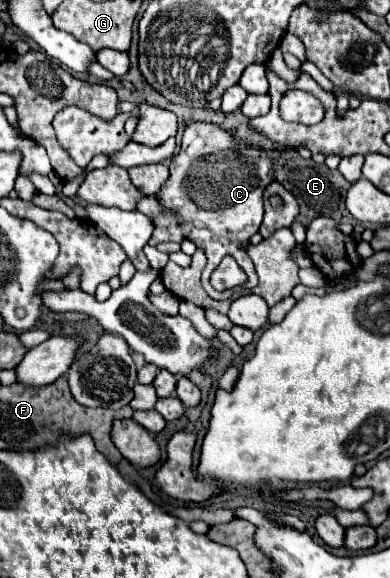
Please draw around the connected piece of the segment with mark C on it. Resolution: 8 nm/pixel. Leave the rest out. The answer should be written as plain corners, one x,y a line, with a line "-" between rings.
193,122
181,140
181,150
173,158
169,166
169,180
163,184
159,192
159,200
167,210
173,210
175,216
157,216
155,232
149,240
151,246
173,240
181,242
183,238
191,238
197,246
205,248
207,266
201,276
203,290
219,300
219,292
209,284
211,272
219,266
225,256
233,256
237,264
247,272
249,280
243,288
255,288
257,272
251,258
243,252
249,244
249,238
259,230
263,220
263,190
269,182
275,180
271,160
257,148
245,146
233,140
233,136
207,122

